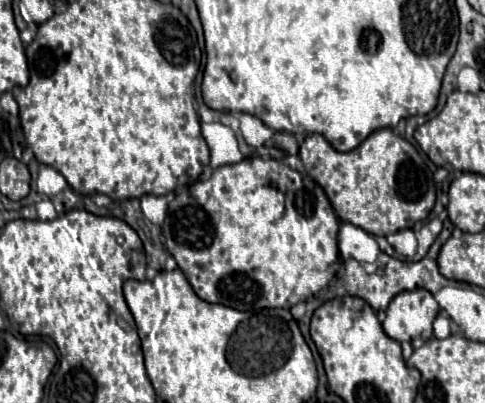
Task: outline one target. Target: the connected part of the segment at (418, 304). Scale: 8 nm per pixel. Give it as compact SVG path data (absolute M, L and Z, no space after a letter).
M406 290L390 302L382 324L384 332L396 342L424 342L432 338L432 322L438 310L428 290Z

